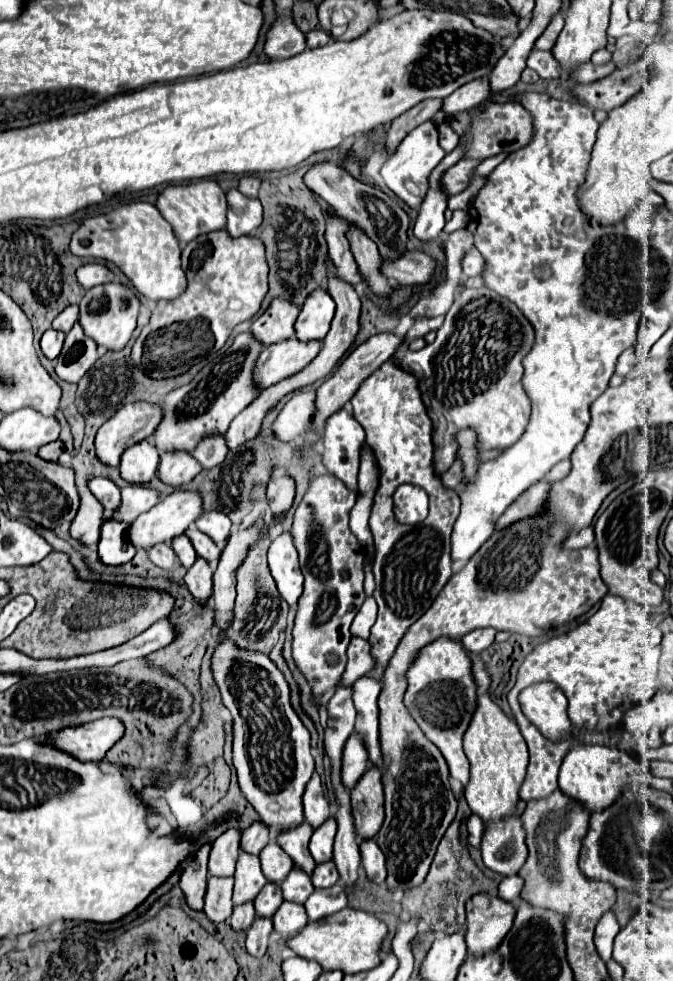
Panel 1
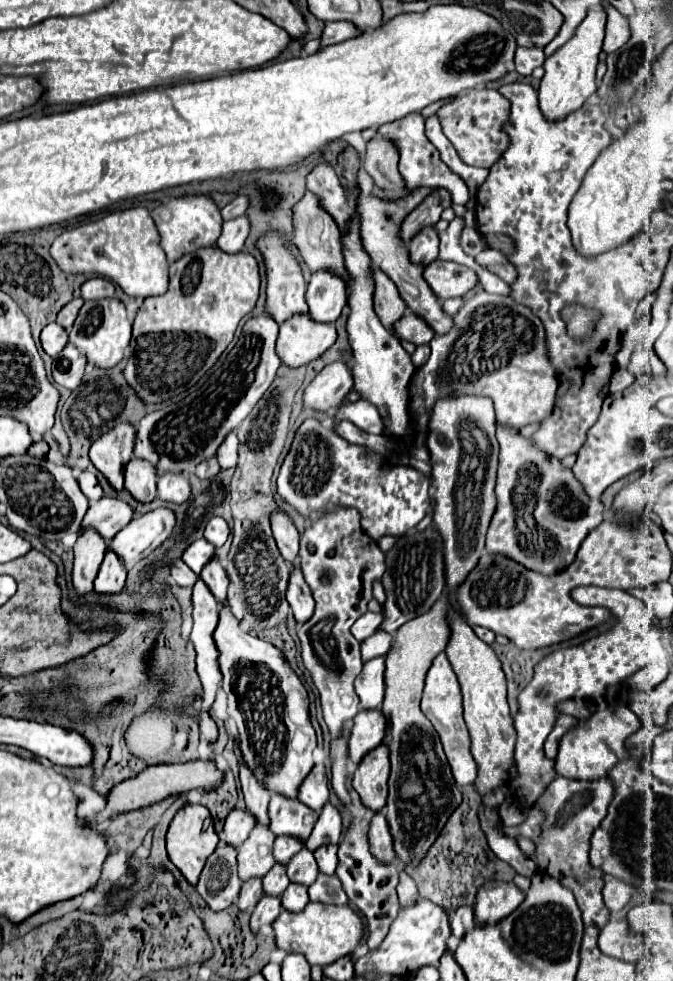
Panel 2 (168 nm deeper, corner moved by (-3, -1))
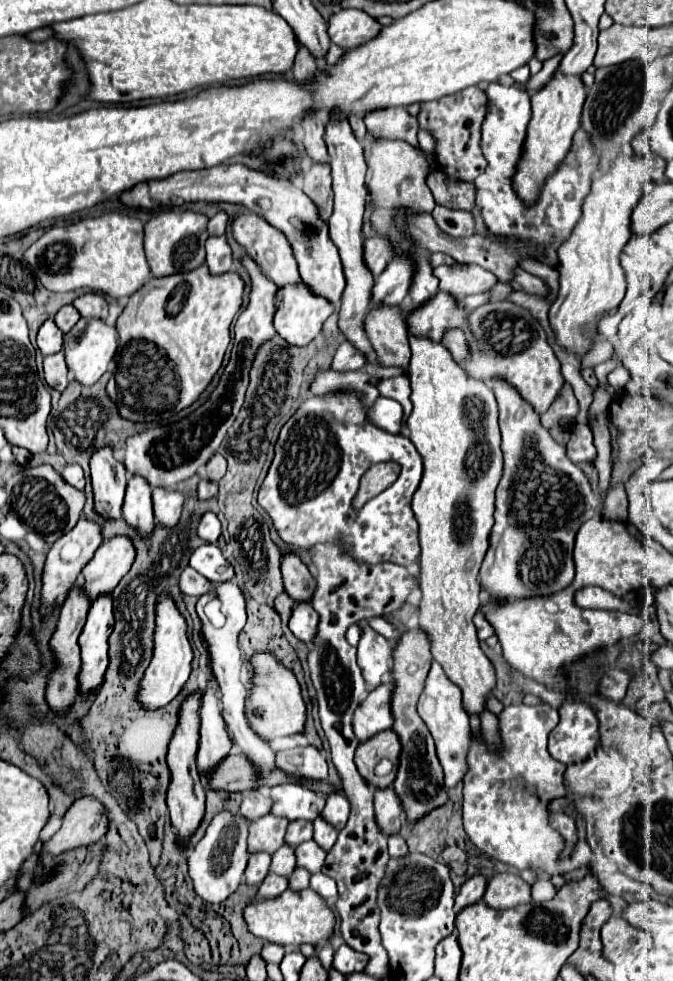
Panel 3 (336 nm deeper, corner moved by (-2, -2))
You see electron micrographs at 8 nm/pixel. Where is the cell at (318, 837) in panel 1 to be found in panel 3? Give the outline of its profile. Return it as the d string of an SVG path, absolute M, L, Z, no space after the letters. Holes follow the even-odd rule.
M328 794L326 796L326 806L322 810L322 818L328 824L332 824L332 826L336 826L336 830L340 830L346 824L348 814L350 814L350 806L342 794Z

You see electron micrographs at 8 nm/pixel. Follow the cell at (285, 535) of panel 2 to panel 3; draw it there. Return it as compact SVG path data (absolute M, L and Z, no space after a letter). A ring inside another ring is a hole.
M288 552L282 556L282 576L284 576L286 592L294 598L294 602L312 598L314 578L308 572L306 564L294 552Z

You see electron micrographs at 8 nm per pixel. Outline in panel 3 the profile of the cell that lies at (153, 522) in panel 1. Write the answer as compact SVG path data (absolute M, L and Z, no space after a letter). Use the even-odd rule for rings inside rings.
M114 536L104 540L94 552L94 558L84 566L84 590L90 600L98 594L112 592L124 574L128 574L134 564L134 542L128 536Z

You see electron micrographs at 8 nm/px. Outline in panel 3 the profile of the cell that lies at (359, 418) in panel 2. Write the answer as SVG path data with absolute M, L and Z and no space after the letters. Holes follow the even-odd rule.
M380 396L376 404L366 412L366 418L370 424L386 432L398 434L402 430L402 406L392 398Z

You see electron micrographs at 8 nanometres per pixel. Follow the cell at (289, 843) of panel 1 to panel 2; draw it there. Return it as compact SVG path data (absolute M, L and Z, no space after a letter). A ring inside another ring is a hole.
M271 793L269 825L275 835L293 835L301 841L307 841L313 825L317 823L317 815L319 813L307 809L307 805L303 805L299 799Z

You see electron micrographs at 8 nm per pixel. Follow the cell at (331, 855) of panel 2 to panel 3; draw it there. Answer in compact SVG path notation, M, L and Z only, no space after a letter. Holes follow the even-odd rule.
M316 818L314 820L314 842L322 848L322 850L326 850L326 852L330 852L332 850L332 846L336 844L336 830L330 826L330 824L326 824L322 818Z

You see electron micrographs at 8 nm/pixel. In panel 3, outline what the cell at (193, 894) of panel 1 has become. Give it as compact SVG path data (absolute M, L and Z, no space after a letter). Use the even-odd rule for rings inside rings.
M200 692L184 700L180 708L180 724L168 746L168 766L172 772L172 780L168 786L168 810L170 810L172 826L178 832L178 844L186 844L204 818L204 788L194 762L196 750L198 750L198 708L200 708L198 698L200 698Z

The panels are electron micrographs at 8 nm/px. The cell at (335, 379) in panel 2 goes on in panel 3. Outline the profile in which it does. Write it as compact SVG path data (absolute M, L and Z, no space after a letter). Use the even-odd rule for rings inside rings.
M342 342L334 354L330 368L336 372L350 372L350 370L360 370L364 364L366 360L362 358L362 354L358 354L358 350L350 346L350 342Z

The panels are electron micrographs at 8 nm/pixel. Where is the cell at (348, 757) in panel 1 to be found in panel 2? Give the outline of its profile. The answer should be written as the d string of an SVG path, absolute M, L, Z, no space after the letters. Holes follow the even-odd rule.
M381 709L359 711L355 715L355 725L349 737L349 757L353 763L359 763L363 755L375 749L387 731L387 719L383 717Z

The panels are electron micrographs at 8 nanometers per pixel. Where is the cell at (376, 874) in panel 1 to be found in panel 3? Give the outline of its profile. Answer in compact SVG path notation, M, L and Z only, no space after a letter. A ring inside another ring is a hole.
M376 790L374 794L374 812L376 824L384 836L394 836L402 826L402 808L398 806L398 798L394 798L394 790Z

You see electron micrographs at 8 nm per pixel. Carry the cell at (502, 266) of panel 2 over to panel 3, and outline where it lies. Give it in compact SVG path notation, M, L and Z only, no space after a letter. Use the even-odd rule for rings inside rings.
M522 268L514 270L510 286L514 290L522 290L522 292L528 292L528 294L540 294L540 296L548 294L548 286L538 276L532 276L526 270L522 270Z

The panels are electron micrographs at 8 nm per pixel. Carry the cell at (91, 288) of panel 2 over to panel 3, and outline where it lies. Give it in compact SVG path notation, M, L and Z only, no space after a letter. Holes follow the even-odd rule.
M86 292L74 300L74 308L86 318L108 318L108 302L102 292Z

